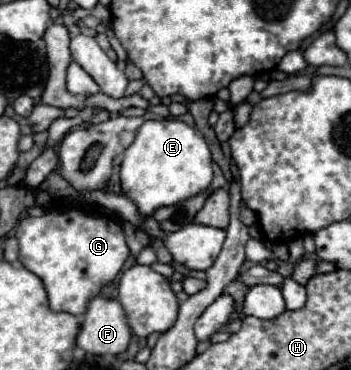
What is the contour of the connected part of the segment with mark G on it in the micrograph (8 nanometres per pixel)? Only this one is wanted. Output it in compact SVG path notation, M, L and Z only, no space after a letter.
M60 207L56 211L48 211L40 217L22 219L16 227L16 239L20 241L20 261L28 271L32 271L34 275L38 275L42 279L46 293L48 293L50 309L66 311L72 315L86 313L90 299L100 295L102 287L116 279L116 275L122 271L122 267L130 255L120 219L86 213L84 209L76 209L76 207Z

